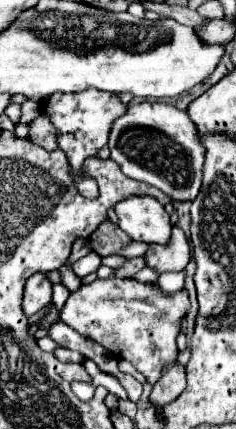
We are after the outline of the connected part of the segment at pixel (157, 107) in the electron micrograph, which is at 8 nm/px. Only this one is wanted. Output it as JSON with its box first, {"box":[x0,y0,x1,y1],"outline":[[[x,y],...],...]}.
{"box":[109,102,205,200],"outline":[[[139,102],[113,122],[109,134],[111,160],[115,160],[125,176],[157,186],[171,200],[193,200],[201,188],[201,168],[205,160],[203,144],[195,136],[195,124],[191,118],[165,102]]]}

